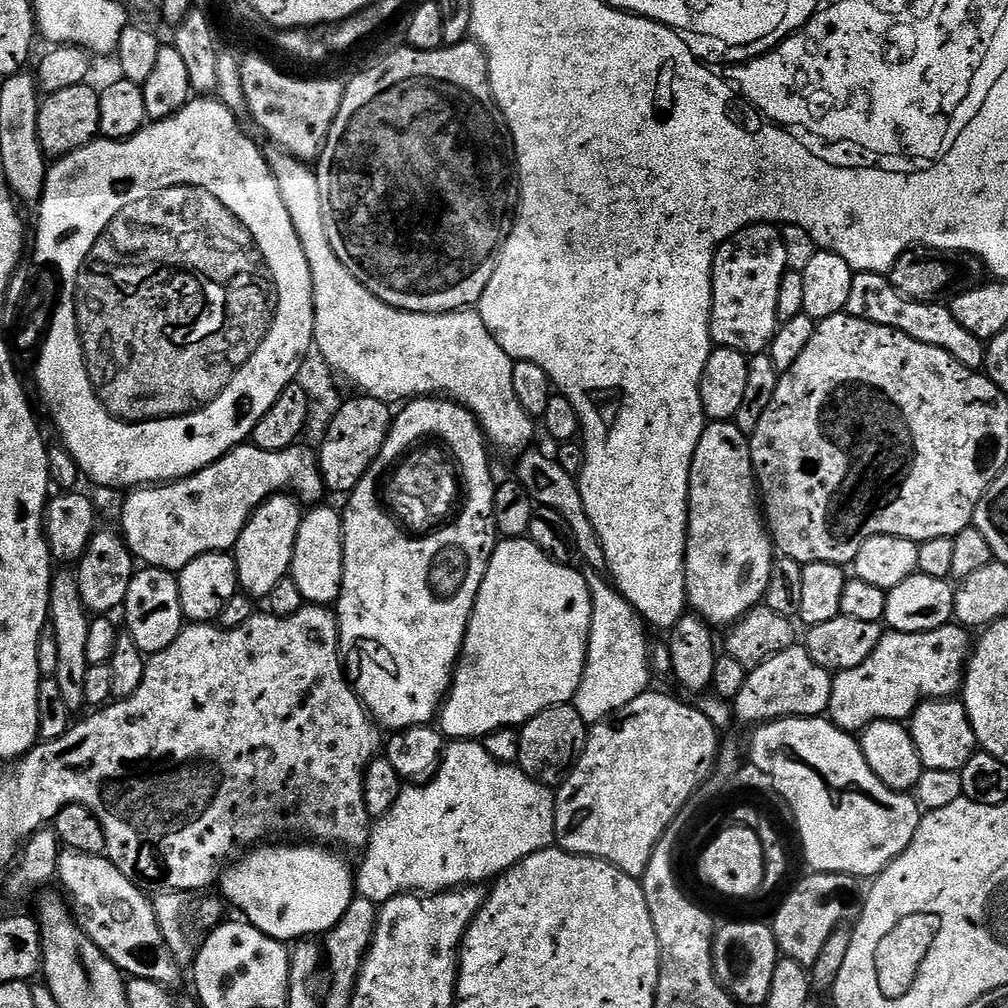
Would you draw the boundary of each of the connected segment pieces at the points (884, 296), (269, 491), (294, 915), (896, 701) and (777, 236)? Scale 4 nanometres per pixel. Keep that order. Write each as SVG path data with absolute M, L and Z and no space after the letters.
M858 272L850 282L850 299L846 301L846 311L854 318L862 318L866 322L874 322L878 326L886 326L895 332L906 334L926 346L938 346L938 350L946 350L962 366L983 369L985 341L974 338L970 330L964 329L954 318L951 307L940 305L940 302L908 300L898 290L894 290L891 279L878 272Z
M245 442L192 476L131 489L120 508L119 531L141 565L179 573L202 554L235 549L252 513L269 496L285 490L291 490L308 506L323 501L326 489L317 457L303 446L267 452Z
M280 842L277 844L280 844L277 848L260 846L249 851L245 855L249 856L241 864L234 868L229 867L223 873L218 884L218 888L224 891L223 899L225 901L228 899L244 915L241 917L247 923L254 925L262 934L275 940L300 942L305 938L323 937L336 927L337 922L343 918L346 910L352 904L354 899L353 869L351 872L347 862L332 853L335 851L327 850L322 846L313 846L308 842Z
M949 622L929 632L885 631L862 666L832 677L827 715L843 732L859 734L879 720L907 721L921 700L952 698L961 691L970 655L969 629Z
M751 224L749 228L743 228L738 234L731 236L716 251L714 262L712 263L712 317L710 318L710 334L712 335L712 342L715 347L738 350L749 358L767 353L771 349L772 339L778 327L778 290L782 286L782 278L787 271L789 271L789 267L786 262L786 242L782 238L780 228L775 224Z

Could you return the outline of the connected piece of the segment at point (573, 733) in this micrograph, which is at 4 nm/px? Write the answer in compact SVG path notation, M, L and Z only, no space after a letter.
M575 703L559 704L542 710L519 729L518 766L539 784L559 786L574 770L586 750L590 725L578 714Z

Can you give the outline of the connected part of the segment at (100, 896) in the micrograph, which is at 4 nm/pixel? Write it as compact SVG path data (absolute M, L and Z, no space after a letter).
M64 848L58 858L56 874L80 927L121 973L165 986L179 982L181 965L164 940L149 893L130 882L107 855Z

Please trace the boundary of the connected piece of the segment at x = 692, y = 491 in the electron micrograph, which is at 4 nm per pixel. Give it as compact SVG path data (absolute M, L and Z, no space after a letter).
M717 420L709 423L698 442L698 450L694 450L688 483L688 545L684 555L684 573L691 611L713 626L735 624L763 601L772 577L773 563L774 545L758 499L749 437L738 430L735 422Z

